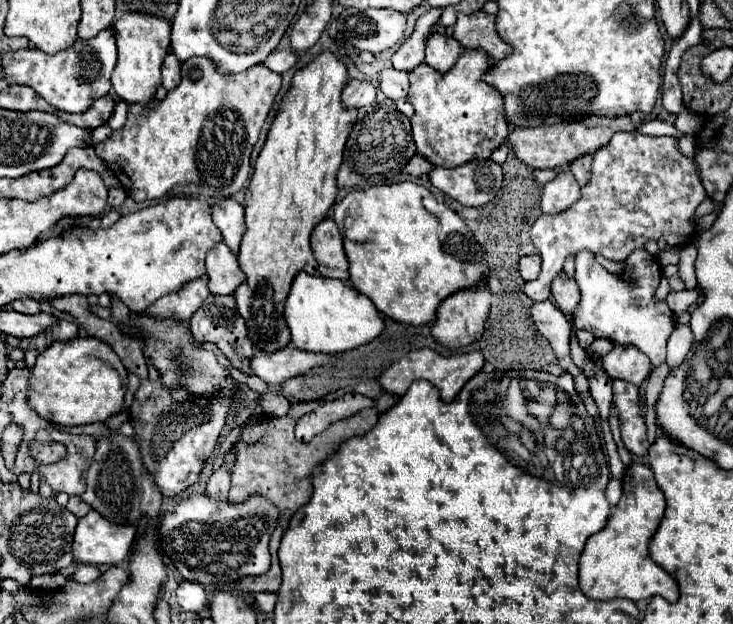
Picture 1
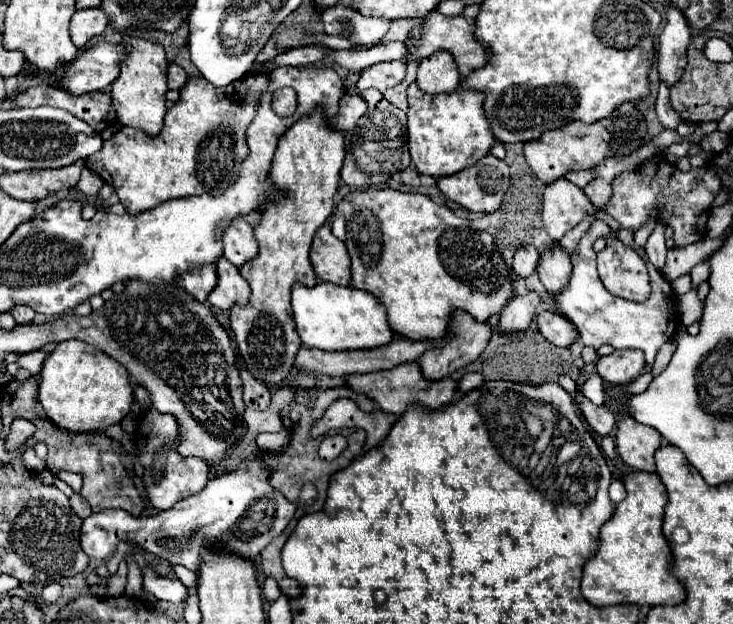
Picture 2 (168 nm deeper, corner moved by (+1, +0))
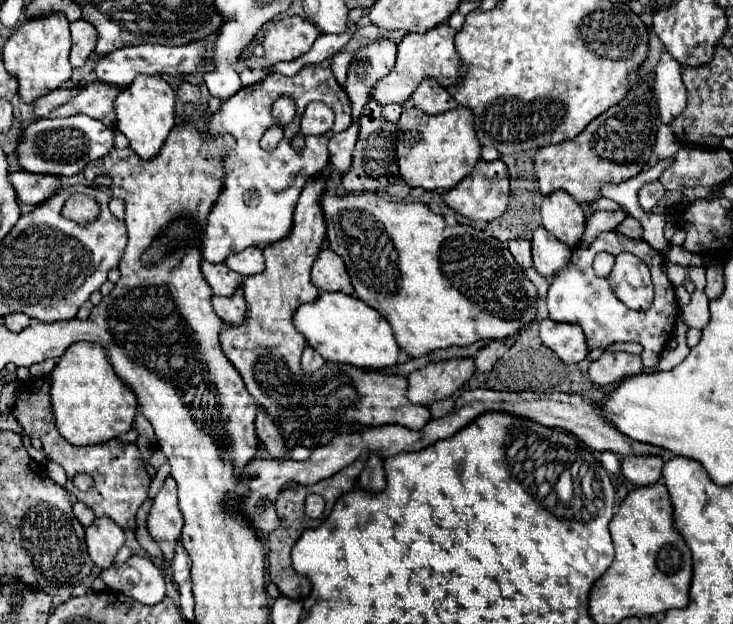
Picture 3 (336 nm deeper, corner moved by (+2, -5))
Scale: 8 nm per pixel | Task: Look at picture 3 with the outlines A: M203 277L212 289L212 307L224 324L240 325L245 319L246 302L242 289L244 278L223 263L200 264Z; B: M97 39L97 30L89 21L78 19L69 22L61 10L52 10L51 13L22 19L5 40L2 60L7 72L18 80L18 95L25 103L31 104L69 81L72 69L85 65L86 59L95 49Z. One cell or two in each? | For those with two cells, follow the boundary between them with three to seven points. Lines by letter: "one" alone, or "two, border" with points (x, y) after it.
A: two, border (241, 286), (239, 285), (230, 294), (213, 296)
B: two, border (70, 22), (69, 35), (71, 45), (69, 61), (72, 68)

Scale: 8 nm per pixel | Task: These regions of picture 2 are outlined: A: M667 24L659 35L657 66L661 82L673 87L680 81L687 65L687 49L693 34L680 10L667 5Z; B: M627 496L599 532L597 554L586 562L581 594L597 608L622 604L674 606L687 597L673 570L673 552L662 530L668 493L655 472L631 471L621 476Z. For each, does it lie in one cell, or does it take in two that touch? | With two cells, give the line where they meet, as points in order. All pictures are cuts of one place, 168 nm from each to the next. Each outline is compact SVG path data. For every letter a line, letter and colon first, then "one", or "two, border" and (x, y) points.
A: one
B: one

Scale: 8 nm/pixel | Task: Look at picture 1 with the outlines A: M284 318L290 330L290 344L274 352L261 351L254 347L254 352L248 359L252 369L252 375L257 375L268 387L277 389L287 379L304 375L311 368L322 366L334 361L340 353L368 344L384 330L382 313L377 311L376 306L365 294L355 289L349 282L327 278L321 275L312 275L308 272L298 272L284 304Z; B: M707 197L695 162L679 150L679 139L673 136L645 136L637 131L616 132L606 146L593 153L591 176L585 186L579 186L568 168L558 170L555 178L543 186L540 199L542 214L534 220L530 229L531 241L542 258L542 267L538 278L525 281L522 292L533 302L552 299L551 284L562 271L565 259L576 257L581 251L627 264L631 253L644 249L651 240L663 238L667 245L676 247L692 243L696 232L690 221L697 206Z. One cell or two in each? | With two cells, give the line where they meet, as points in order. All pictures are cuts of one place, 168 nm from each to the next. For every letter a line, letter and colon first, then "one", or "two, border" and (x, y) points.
A: two, border (290, 344), (292, 343), (298, 349), (329, 353), (336, 356)
B: two, border (580, 187), (579, 197), (569, 207), (558, 213), (542, 213)

